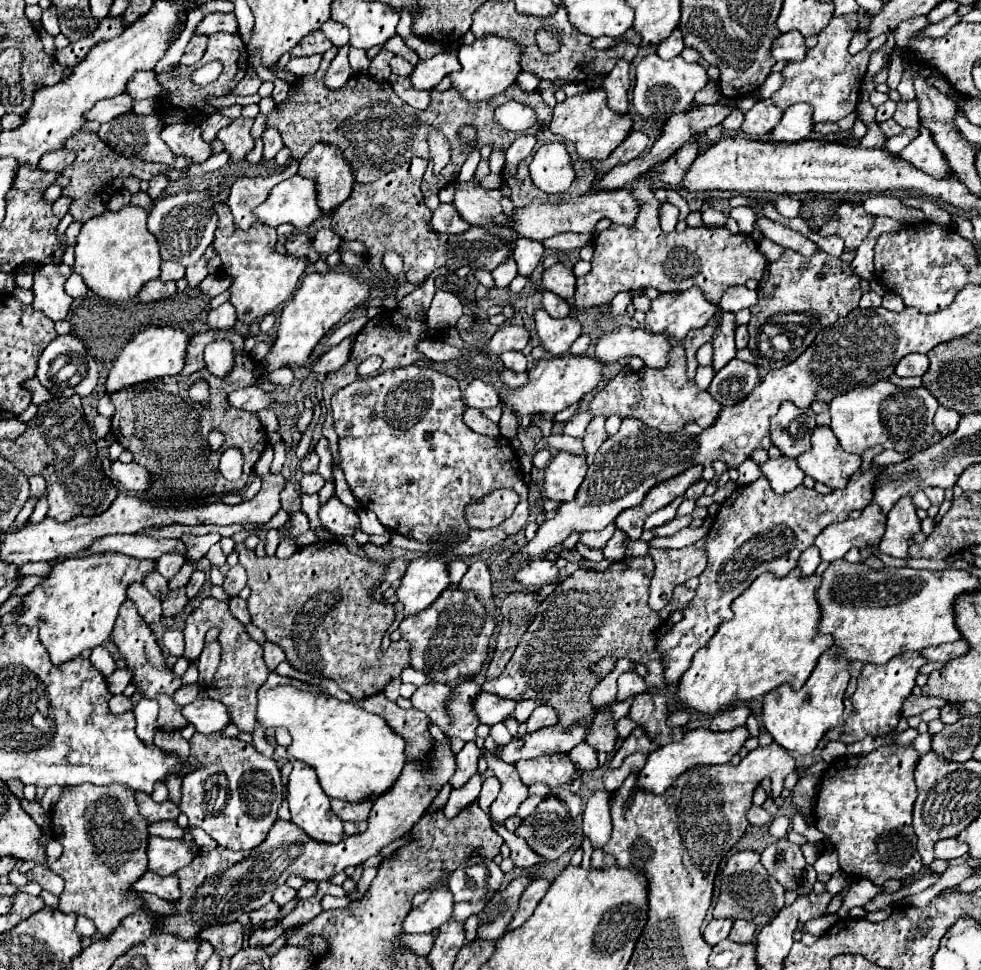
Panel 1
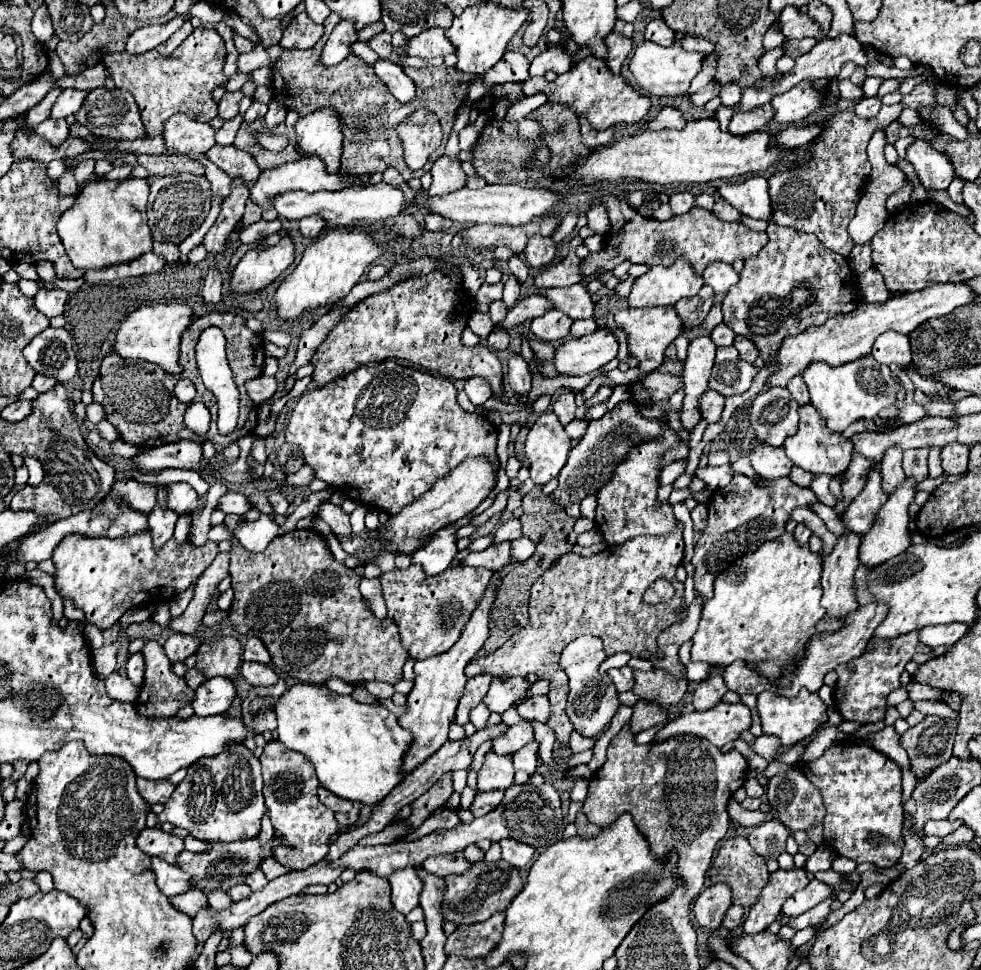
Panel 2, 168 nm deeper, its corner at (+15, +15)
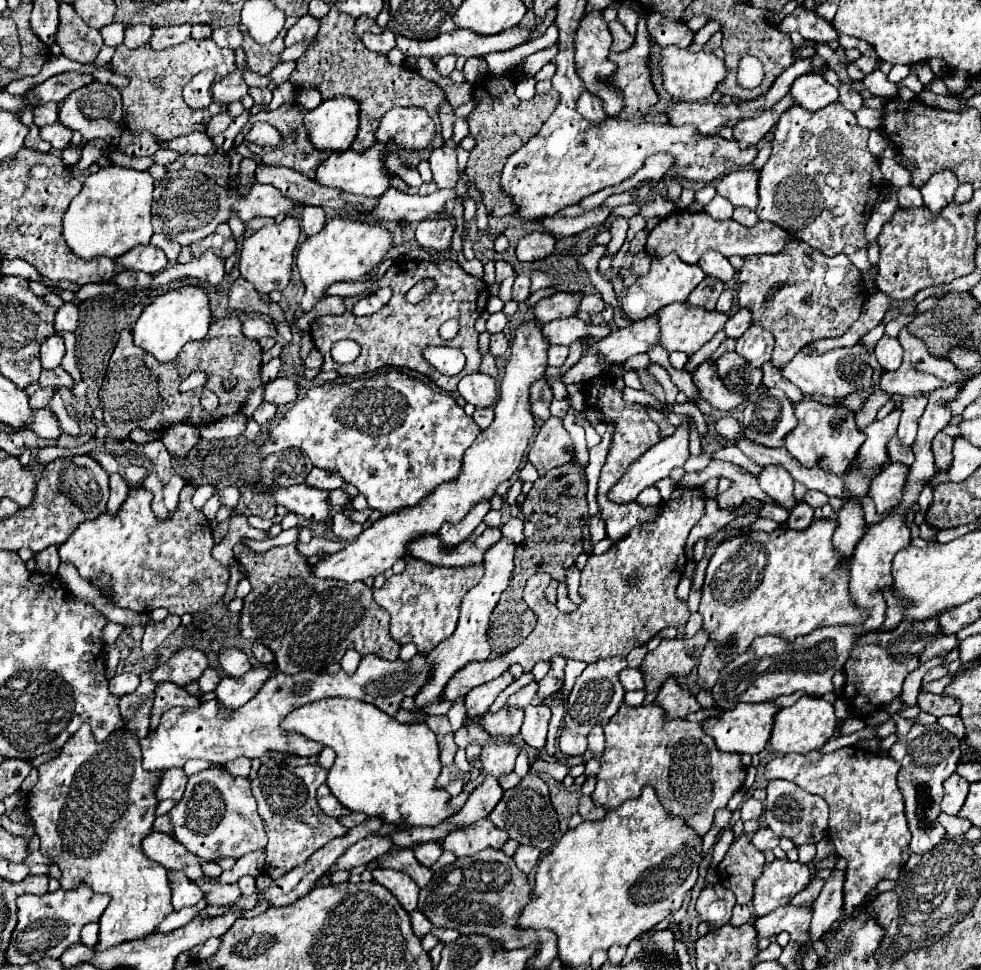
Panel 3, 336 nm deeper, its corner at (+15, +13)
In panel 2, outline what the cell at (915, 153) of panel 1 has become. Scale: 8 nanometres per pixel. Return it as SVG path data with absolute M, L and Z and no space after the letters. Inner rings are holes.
M915 140L907 150L907 160L913 164L921 184L927 190L947 190L955 178L955 170L949 160L939 154L927 140Z

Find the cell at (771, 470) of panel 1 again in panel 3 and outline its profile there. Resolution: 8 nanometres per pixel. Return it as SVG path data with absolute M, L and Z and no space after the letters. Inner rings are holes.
M765 466L757 476L763 492L767 492L773 500L777 500L783 508L791 510L797 500L793 496L793 478L783 466Z

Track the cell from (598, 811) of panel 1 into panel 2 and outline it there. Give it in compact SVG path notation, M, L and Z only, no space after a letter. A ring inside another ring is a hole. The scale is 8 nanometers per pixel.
M577 778L575 780L575 788L573 788L573 792L571 792L571 798L573 800L577 800L577 802L583 802L585 798L587 798L587 780L583 780L583 778Z

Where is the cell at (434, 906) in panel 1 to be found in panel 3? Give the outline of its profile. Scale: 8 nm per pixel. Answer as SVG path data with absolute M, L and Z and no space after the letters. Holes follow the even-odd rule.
M377 868L373 870L373 880L381 882L397 900L399 904L407 910L413 912L417 908L417 898L419 898L419 886L407 876L397 870L385 870Z

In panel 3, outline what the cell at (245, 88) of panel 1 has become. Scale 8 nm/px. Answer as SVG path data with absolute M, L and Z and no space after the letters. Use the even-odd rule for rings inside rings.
M305 40L305 42L301 42L301 44L297 44L297 46L291 46L291 48L285 48L285 52L281 52L281 58L279 58L279 62L291 62L291 60L297 60L301 54L303 54L303 50L311 44L313 40Z

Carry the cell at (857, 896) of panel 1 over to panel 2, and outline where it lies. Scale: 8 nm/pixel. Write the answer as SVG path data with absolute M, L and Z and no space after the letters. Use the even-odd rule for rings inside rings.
M811 880L807 888L795 892L791 898L785 900L781 914L789 916L789 918L797 918L799 914L811 910L813 906L817 906L819 902L827 900L831 896L831 888L819 880Z

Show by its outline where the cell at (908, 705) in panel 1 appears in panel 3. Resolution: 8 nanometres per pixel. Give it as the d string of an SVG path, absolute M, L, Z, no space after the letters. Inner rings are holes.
M919 692L919 708L937 718L945 714L959 714L959 702L955 698L937 696L931 692Z

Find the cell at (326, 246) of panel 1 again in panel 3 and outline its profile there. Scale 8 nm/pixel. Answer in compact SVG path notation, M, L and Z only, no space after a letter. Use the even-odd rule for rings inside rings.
M305 206L303 214L301 214L301 228L307 236L315 236L321 232L321 228L325 226L327 218L325 218L325 212L323 208L317 208L317 206Z

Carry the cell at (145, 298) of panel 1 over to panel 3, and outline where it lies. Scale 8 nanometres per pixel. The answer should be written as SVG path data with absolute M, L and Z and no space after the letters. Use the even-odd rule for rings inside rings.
M137 246L127 254L115 258L115 264L129 270L129 272L145 272L145 274L159 274L167 268L167 258L161 248L155 246Z

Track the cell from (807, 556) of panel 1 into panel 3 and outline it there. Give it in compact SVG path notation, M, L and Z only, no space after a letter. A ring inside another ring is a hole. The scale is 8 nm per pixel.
M799 502L793 510L791 510L791 516L787 520L787 526L789 528L795 528L795 530L805 530L809 528L809 524L813 522L813 508Z

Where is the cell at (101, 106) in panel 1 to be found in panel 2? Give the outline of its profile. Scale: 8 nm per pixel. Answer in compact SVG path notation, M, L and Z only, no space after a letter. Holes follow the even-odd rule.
M65 90L61 96L55 100L51 108L51 118L67 118L75 114L75 110L81 106L81 100L85 100L85 92L75 92L75 90Z

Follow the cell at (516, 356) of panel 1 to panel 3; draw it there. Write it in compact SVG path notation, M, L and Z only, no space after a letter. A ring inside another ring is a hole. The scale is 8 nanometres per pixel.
M503 332L499 334L491 334L491 342L489 342L489 350L493 356L505 356L509 350L509 340L505 338Z

